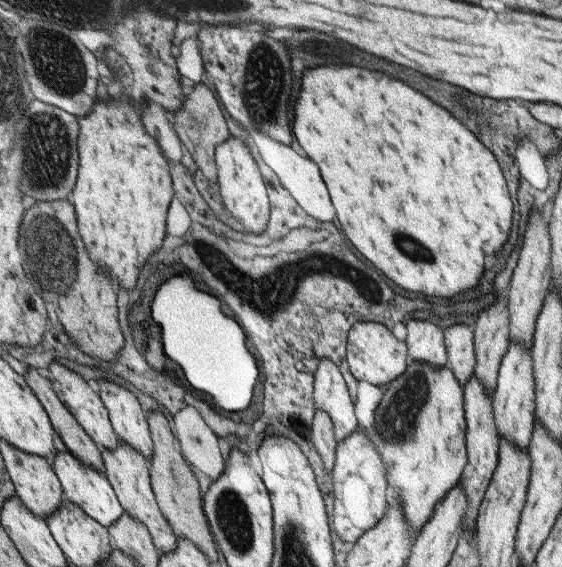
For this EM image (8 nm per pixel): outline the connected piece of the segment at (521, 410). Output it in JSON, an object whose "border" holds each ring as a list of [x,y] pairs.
{"border":[[[518,342],[510,343],[507,353],[500,361],[497,373],[496,389],[492,393],[493,417],[497,424],[500,439],[504,437],[519,449],[526,449],[534,433],[534,375],[530,349],[522,348]]]}

